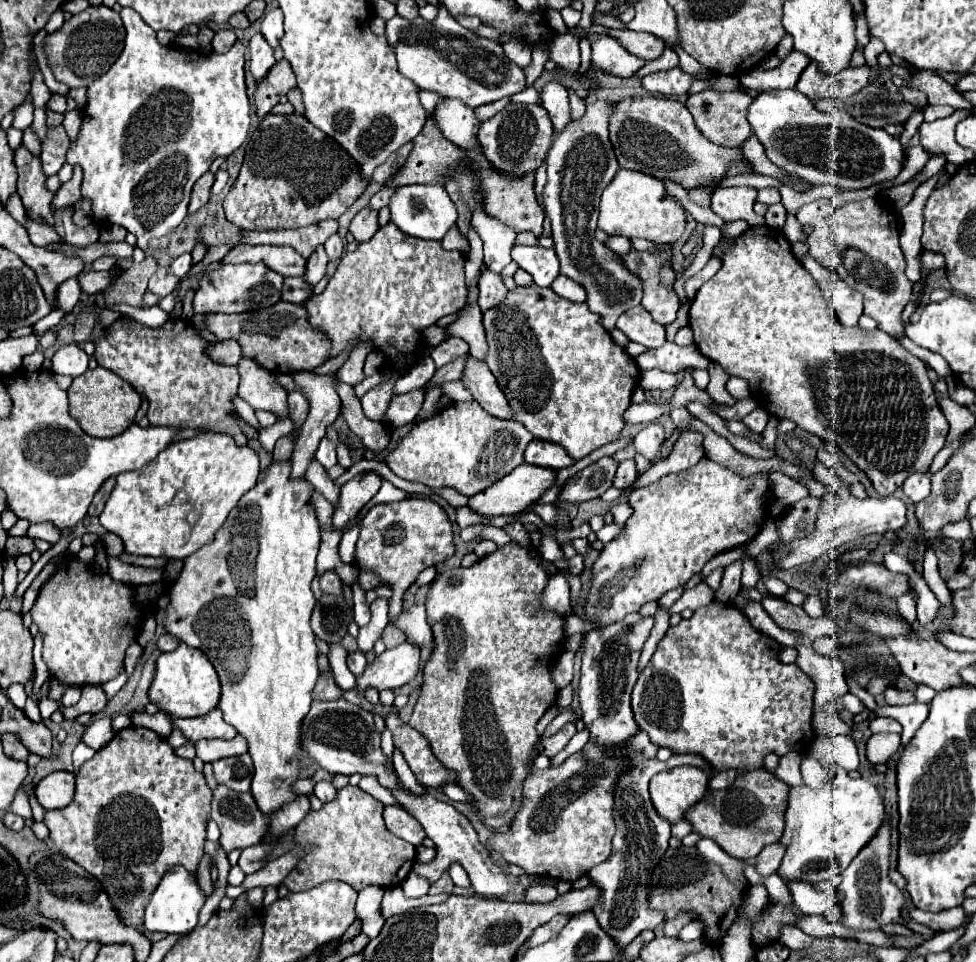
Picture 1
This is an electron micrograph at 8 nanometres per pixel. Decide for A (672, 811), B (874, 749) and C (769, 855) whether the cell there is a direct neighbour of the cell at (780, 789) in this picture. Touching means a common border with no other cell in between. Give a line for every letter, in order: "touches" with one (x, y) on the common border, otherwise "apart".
A: touches (694, 804)
B: apart
C: touches (766, 846)

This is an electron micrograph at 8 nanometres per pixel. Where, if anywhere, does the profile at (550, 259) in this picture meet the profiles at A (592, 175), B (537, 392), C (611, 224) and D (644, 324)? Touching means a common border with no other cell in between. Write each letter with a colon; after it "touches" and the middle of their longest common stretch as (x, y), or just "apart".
A: touches (557, 260)
B: touches (541, 286)
C: apart
D: apart

